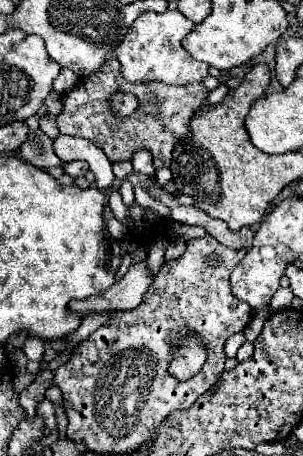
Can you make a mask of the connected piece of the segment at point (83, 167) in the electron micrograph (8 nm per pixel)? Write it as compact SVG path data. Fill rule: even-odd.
M70 161L70 163L64 163L64 171L70 177L82 177L82 175L86 175L88 165L84 161Z

